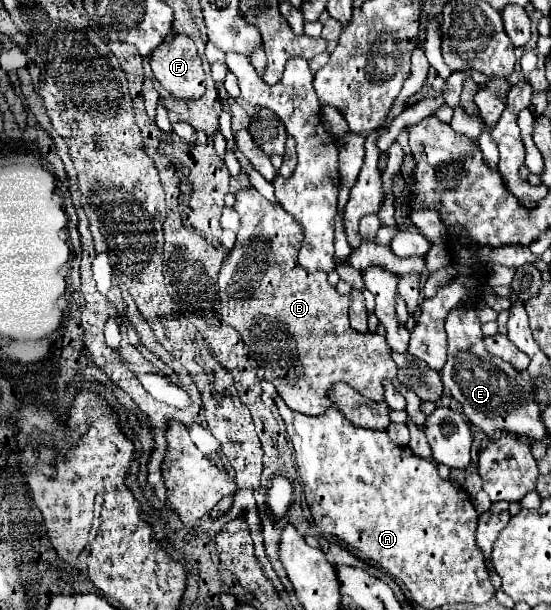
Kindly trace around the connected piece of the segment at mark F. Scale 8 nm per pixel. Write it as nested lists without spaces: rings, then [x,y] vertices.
[[[172,36],[172,40],[160,44],[152,56],[150,56],[150,66],[154,72],[154,78],[160,82],[160,86],[172,94],[178,100],[198,100],[204,96],[204,70],[202,70],[202,62],[200,56],[196,52],[196,44],[188,38],[188,36]]]

